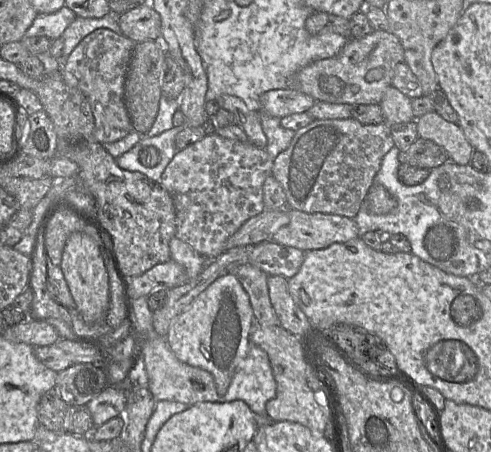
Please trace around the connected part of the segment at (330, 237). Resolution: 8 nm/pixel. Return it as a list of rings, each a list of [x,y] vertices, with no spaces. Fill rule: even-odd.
[[[285,208],[289,223],[272,234],[271,240],[290,247],[298,248],[304,252],[324,249],[333,243],[345,243],[359,237],[358,227],[354,219],[325,213],[307,213],[291,208]]]

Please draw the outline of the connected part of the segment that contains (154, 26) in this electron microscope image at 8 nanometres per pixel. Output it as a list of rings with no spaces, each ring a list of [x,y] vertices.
[[[150,3],[135,7],[117,18],[123,35],[136,43],[155,41],[162,36],[161,17]]]

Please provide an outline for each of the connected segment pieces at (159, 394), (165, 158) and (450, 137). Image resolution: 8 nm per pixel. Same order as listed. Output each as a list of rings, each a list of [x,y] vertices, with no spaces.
[[[142,296],[131,300],[133,332],[137,338],[137,357],[142,357],[148,377],[148,386],[156,401],[170,400],[187,404],[198,402],[223,402],[224,395],[219,395],[211,373],[198,367],[181,362],[169,347],[165,337],[156,333],[153,328],[153,311],[150,310],[147,298]]]
[[[186,118],[181,126],[141,139],[132,149],[116,158],[117,165],[124,170],[142,173],[152,181],[160,182],[165,168],[180,151],[175,145],[175,137],[185,127]]]
[[[428,112],[416,119],[418,136],[443,147],[449,159],[459,165],[470,164],[475,150],[458,124],[448,122],[436,112]]]

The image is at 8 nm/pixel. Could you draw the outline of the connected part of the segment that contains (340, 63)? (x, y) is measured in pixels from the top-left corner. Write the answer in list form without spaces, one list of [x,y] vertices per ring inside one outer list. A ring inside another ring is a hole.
[[[373,30],[362,38],[350,38],[335,56],[311,62],[294,76],[294,88],[314,98],[336,104],[379,104],[385,90],[392,85],[394,68],[404,62],[404,49],[400,39],[390,31]],[[376,67],[383,67],[385,73],[377,81],[366,80],[367,73]]]

